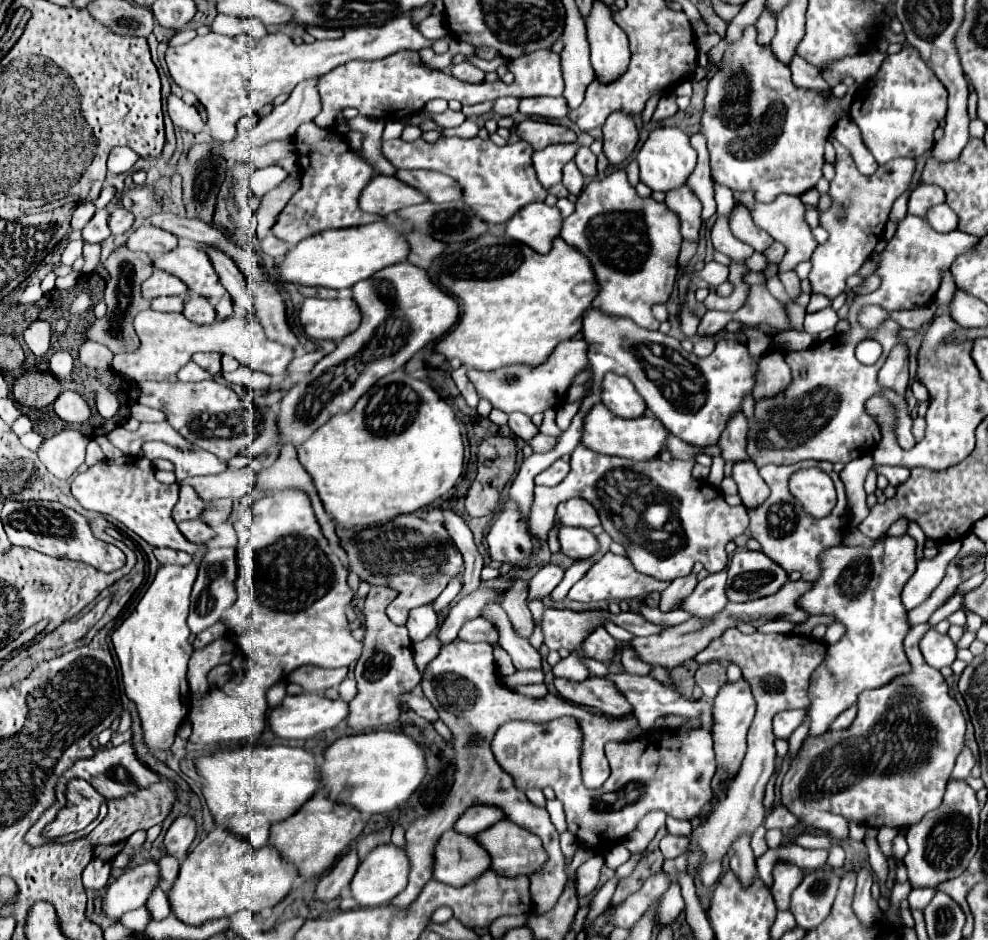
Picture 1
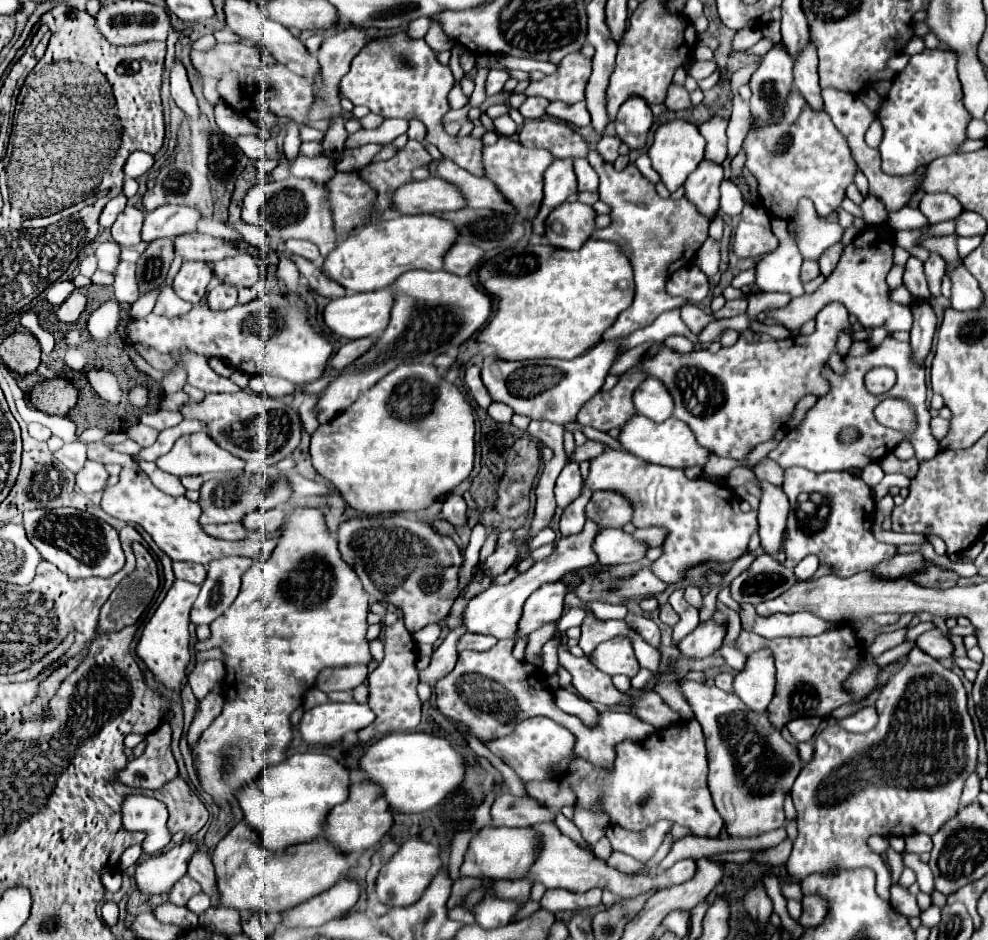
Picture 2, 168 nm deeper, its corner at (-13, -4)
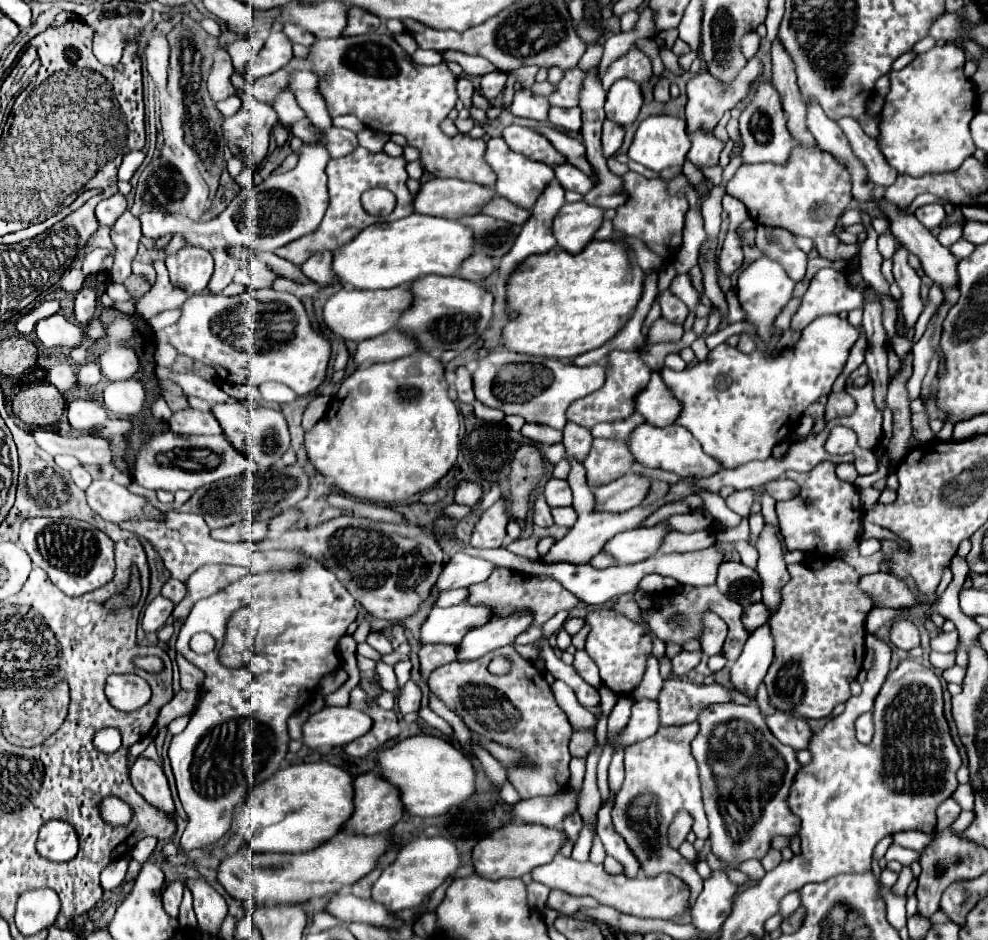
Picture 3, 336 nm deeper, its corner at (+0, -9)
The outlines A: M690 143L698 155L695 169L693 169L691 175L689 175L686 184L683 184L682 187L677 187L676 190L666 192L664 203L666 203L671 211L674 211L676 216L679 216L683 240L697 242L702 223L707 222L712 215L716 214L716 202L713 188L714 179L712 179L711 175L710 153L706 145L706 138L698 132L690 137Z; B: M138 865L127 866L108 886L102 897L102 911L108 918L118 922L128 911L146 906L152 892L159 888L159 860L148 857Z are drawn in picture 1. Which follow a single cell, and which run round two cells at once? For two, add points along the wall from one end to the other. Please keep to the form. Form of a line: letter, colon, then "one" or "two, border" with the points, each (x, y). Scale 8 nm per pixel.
A: two, border (686, 183), (701, 203), (700, 217), (702, 222)
B: one

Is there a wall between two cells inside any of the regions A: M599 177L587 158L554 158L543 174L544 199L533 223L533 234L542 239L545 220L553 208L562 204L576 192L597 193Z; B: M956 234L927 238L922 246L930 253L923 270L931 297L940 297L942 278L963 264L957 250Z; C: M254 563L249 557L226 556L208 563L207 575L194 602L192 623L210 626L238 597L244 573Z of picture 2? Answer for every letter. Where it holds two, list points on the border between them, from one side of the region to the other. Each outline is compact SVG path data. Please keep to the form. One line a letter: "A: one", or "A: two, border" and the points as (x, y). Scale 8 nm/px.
A: two, border (575, 158), (572, 163), (577, 191)
B: two, border (929, 251), (934, 250), (943, 259), (946, 264), (946, 273)
C: one

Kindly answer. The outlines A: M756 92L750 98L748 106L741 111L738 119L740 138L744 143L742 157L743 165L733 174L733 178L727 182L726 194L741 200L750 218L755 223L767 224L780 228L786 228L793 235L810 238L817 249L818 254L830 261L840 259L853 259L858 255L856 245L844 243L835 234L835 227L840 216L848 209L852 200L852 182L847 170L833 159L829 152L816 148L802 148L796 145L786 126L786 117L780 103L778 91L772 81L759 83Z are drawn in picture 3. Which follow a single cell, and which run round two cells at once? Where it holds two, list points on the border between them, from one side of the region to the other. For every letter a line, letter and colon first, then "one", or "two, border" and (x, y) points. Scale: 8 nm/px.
A: two, border (795, 144), (787, 161), (783, 164), (770, 161), (743, 163)

